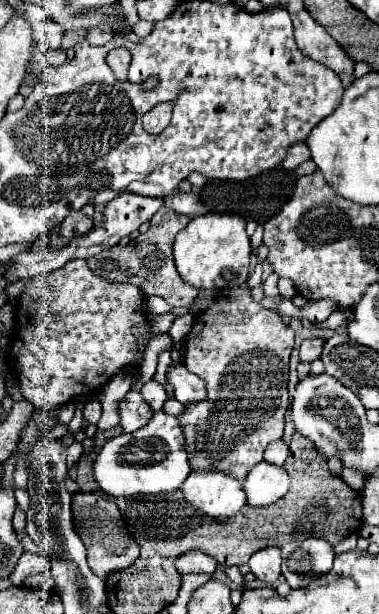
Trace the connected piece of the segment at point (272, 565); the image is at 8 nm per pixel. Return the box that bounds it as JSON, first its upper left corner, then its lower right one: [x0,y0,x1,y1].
[248,547,280,583]

